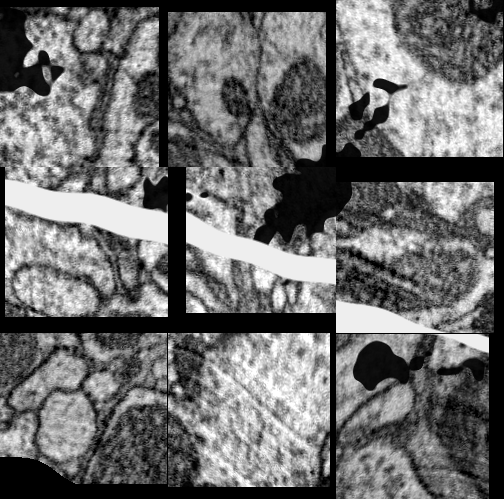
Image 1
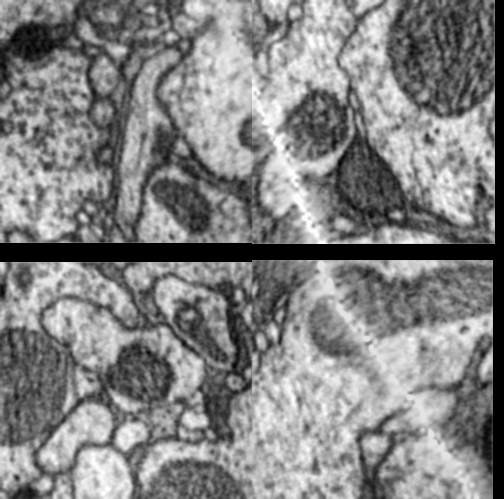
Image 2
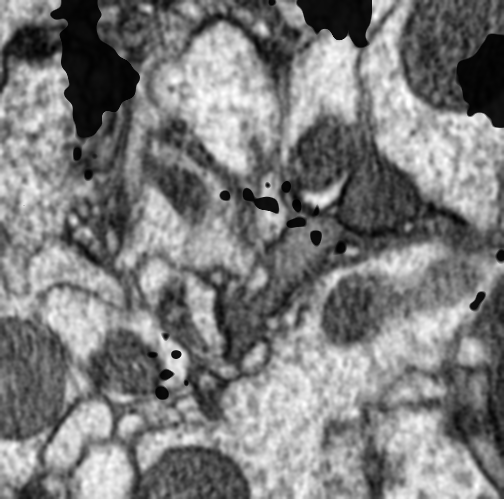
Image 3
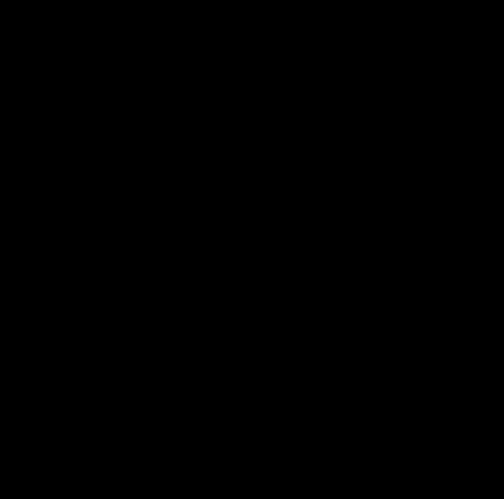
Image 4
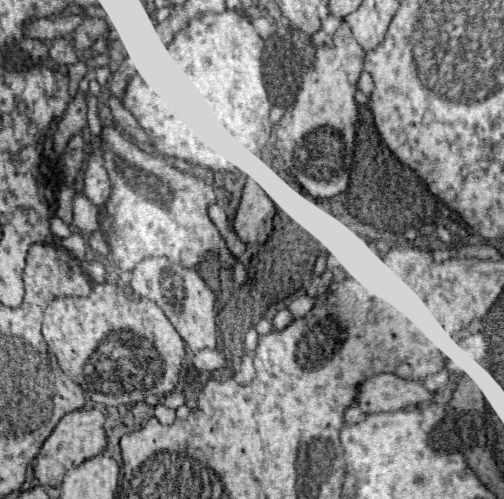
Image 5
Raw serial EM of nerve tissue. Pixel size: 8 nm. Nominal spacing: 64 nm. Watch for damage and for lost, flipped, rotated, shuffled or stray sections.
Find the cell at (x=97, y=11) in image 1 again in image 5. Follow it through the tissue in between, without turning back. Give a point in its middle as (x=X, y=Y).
(x=75, y=121)

